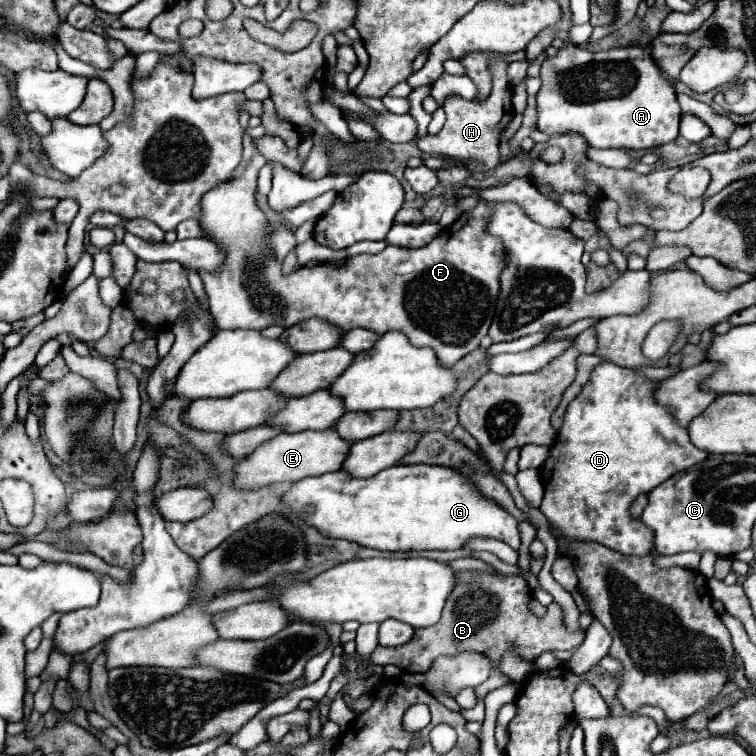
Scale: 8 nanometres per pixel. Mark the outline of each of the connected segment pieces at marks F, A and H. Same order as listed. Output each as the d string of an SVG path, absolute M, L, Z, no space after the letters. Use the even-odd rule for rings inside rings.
M243 137L243 159L241 165L233 171L233 177L201 197L201 215L199 225L203 227L203 237L213 237L213 241L225 241L225 265L221 273L199 273L209 311L215 317L217 329L265 329L271 325L291 327L299 321L321 317L331 325L337 325L341 331L355 327L373 329L377 335L387 331L401 331L417 347L431 347L437 353L441 365L451 367L463 355L479 347L479 341L487 335L491 325L495 303L499 297L499 277L505 267L505 247L499 237L485 233L485 221L489 221L489 201L479 199L477 205L465 211L451 227L443 229L435 241L421 249L403 249L389 245L377 255L355 255L345 259L341 265L323 263L317 267L301 267L291 275L283 275L265 245L265 225L269 225L265 213L255 203L255 183L257 173L267 161L251 145L251 137Z
M565 43L565 47L561 47L557 51L557 55L547 57L543 67L541 67L541 89L537 93L537 129L547 133L547 135L559 135L559 133L581 133L585 135L587 143L591 147L597 149L607 149L607 147L621 147L621 149L651 149L651 147L661 147L667 145L671 141L675 141L679 137L679 121L681 121L681 109L677 103L677 93L673 89L673 83L669 81L669 77L665 77L665 73L661 73L661 69L657 69L657 63L653 61L649 47L641 47L641 45L629 45L629 47L615 47L609 51L589 51L581 45L573 45L573 43Z
M493 61L493 91L485 101L467 101L461 97L449 97L443 103L443 109L447 113L447 121L443 129L437 135L425 135L419 139L419 149L427 155L451 159L459 165L467 167L469 173L485 173L489 169L495 169L501 161L499 153L499 127L511 119L511 91L509 91L509 79L505 77L507 63L505 61Z

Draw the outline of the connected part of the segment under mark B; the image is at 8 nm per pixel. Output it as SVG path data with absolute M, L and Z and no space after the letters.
M455 559L449 561L449 567L457 573L457 585L445 601L439 623L415 629L413 639L401 647L377 647L371 653L371 663L383 667L393 663L405 673L425 673L441 655L453 657L463 651L477 651L493 661L499 661L507 649L515 647L521 657L533 661L543 651L571 651L583 643L583 631L569 633L565 629L563 611L557 603L547 607L543 619L529 611L533 595L529 595L531 587L523 577L501 575L477 559Z

